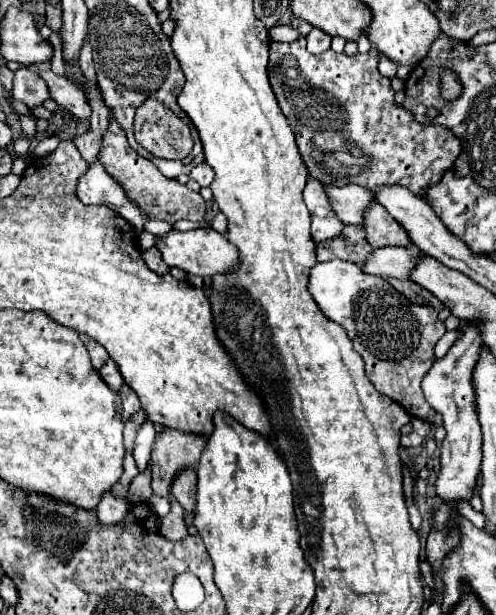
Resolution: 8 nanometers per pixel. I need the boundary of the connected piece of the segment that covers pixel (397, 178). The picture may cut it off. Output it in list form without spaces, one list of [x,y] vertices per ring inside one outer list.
[[[300,37],[294,43],[270,43],[270,63],[268,79],[274,89],[274,95],[286,115],[300,149],[302,159],[306,161],[310,177],[320,183],[356,183],[366,189],[380,189],[402,185],[414,195],[424,199],[424,191],[434,187],[444,177],[444,171],[456,163],[460,155],[460,141],[452,131],[440,125],[424,125],[414,119],[410,111],[396,105],[394,89],[390,79],[378,71],[378,51],[370,49],[366,55],[346,55],[324,51],[312,55],[306,51],[306,39]]]

